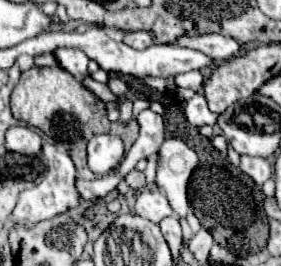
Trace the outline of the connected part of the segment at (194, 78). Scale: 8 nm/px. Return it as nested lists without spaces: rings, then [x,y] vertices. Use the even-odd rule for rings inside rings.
[[[184,72],[176,76],[176,86],[180,88],[190,88],[194,92],[202,92],[202,74],[200,72]]]

